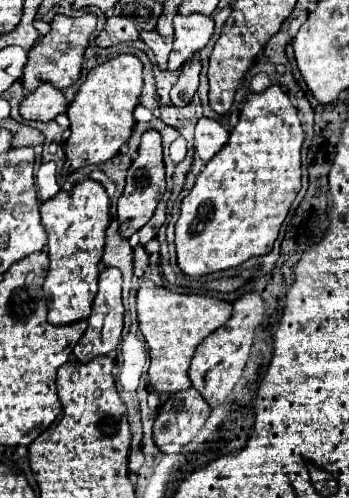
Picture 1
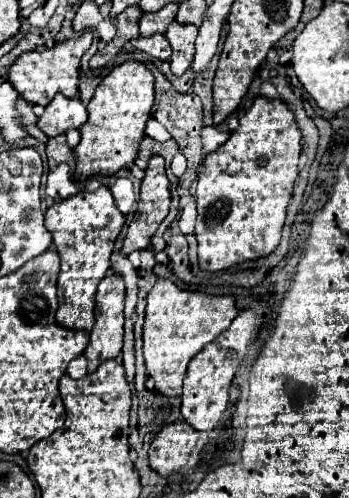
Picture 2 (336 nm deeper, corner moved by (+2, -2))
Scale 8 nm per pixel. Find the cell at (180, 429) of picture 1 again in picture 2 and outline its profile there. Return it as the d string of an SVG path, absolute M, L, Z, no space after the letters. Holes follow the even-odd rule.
M173 423L163 427L149 447L149 465L159 475L171 475L187 465L189 453L199 439L189 423Z

